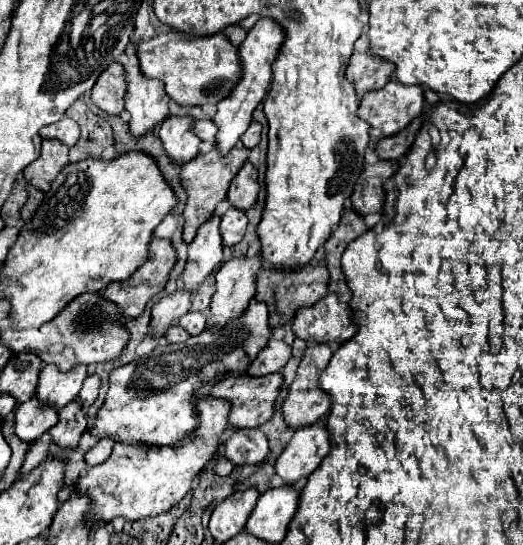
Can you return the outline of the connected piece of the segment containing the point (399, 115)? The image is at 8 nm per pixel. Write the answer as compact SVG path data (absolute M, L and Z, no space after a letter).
M391 79L385 87L363 95L359 117L389 137L403 131L415 117L421 117L423 105L423 87L407 87Z

